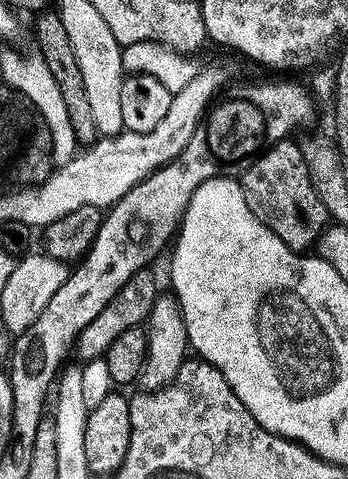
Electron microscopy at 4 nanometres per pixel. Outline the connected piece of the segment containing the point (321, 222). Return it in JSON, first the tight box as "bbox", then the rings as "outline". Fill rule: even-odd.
{"bbox":[240,140,331,254],"outline":[[[292,140],[281,141],[260,154],[248,166],[249,174],[240,178],[247,199],[247,207],[294,253],[304,254],[321,240],[322,233],[330,228],[331,218],[319,191],[313,182],[313,174],[305,161],[305,150]]]}

